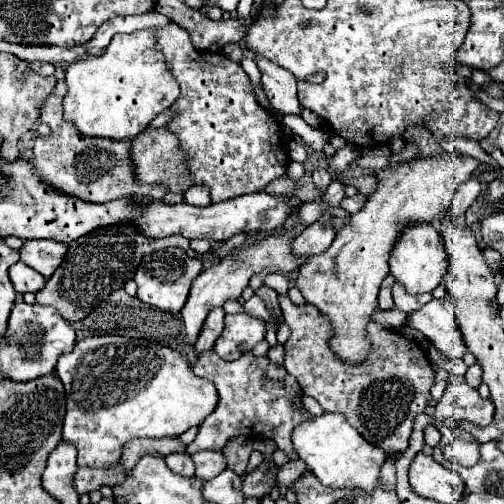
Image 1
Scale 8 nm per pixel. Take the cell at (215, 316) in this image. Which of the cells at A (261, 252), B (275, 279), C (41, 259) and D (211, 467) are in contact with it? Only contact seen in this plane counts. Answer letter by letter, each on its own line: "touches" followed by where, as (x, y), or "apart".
A: touches (204, 321)
B: apart
C: apart
D: apart

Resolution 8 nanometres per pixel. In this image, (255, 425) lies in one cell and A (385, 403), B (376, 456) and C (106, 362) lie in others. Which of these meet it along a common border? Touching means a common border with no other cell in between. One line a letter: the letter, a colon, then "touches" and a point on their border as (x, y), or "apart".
A: touches (295, 379)
B: touches (292, 435)
C: touches (215, 388)

